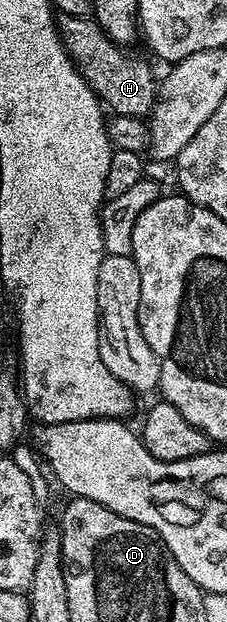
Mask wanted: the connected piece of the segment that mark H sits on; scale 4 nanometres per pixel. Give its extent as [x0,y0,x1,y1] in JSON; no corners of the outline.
[58,16,158,119]

